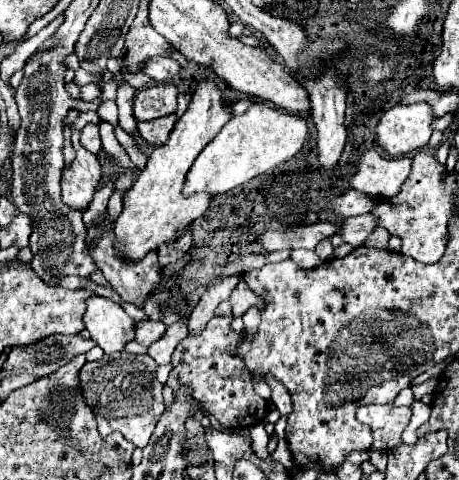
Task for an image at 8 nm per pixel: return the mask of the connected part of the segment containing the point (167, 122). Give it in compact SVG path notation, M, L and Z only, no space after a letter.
M166 115L162 119L154 119L154 121L146 121L146 123L138 123L138 133L142 135L142 139L150 145L160 147L162 143L166 143L172 127L174 127L176 115Z

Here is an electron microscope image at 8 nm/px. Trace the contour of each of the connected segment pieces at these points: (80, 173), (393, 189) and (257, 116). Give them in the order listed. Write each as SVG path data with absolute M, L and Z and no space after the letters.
M72 129L70 141L76 157L62 169L62 201L66 201L72 209L84 209L92 201L96 185L100 183L100 163L94 153L82 147L80 131Z
M364 149L358 161L352 165L348 183L370 197L390 197L400 191L400 185L410 173L412 159L386 159L376 149Z
M258 101L252 103L252 107L244 115L232 117L220 133L202 149L202 153L196 157L194 165L190 167L186 175L184 193L226 193L270 169L276 165L292 159L306 143L310 135L308 121L300 115L288 113L284 109L272 107L270 103Z

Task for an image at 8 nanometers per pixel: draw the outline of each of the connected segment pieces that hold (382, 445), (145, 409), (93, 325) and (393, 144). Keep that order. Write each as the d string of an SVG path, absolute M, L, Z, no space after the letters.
M362 405L356 411L356 419L366 423L372 429L374 451L388 451L392 447L402 445L402 433L410 423L410 407L394 407L386 405Z
M118 355L118 357L102 357L98 361L88 361L82 365L80 393L90 405L98 431L102 437L118 431L136 447L144 447L152 437L158 419L162 417L162 383L156 379L158 365L150 355Z
M94 295L86 303L84 325L106 355L120 353L134 339L134 319L114 301Z
M426 103L394 105L378 123L378 143L392 157L422 149L428 145L434 119L436 117Z

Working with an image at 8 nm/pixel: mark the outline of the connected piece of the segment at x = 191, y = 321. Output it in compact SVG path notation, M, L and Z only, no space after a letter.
M238 273L228 277L228 279L222 279L218 285L214 285L212 289L208 289L198 305L194 307L194 311L190 313L188 317L188 337L194 337L194 333L202 333L202 329L206 327L206 323L210 321L210 317L214 315L214 309L228 299L230 291L236 287L238 283Z

